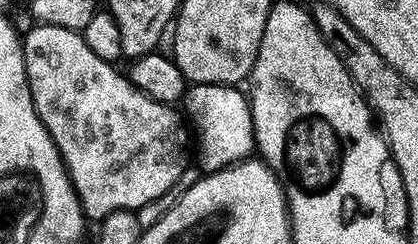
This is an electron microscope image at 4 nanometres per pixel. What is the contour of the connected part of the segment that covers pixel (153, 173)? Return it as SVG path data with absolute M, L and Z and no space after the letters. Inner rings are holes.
M40 23L23 33L25 74L31 99L43 127L51 135L65 165L69 181L77 192L81 212L90 222L100 223L111 211L141 211L171 188L176 177L183 174L185 160L184 124L177 125L174 110L161 101L143 95L129 82L116 64L99 59L76 29Z

